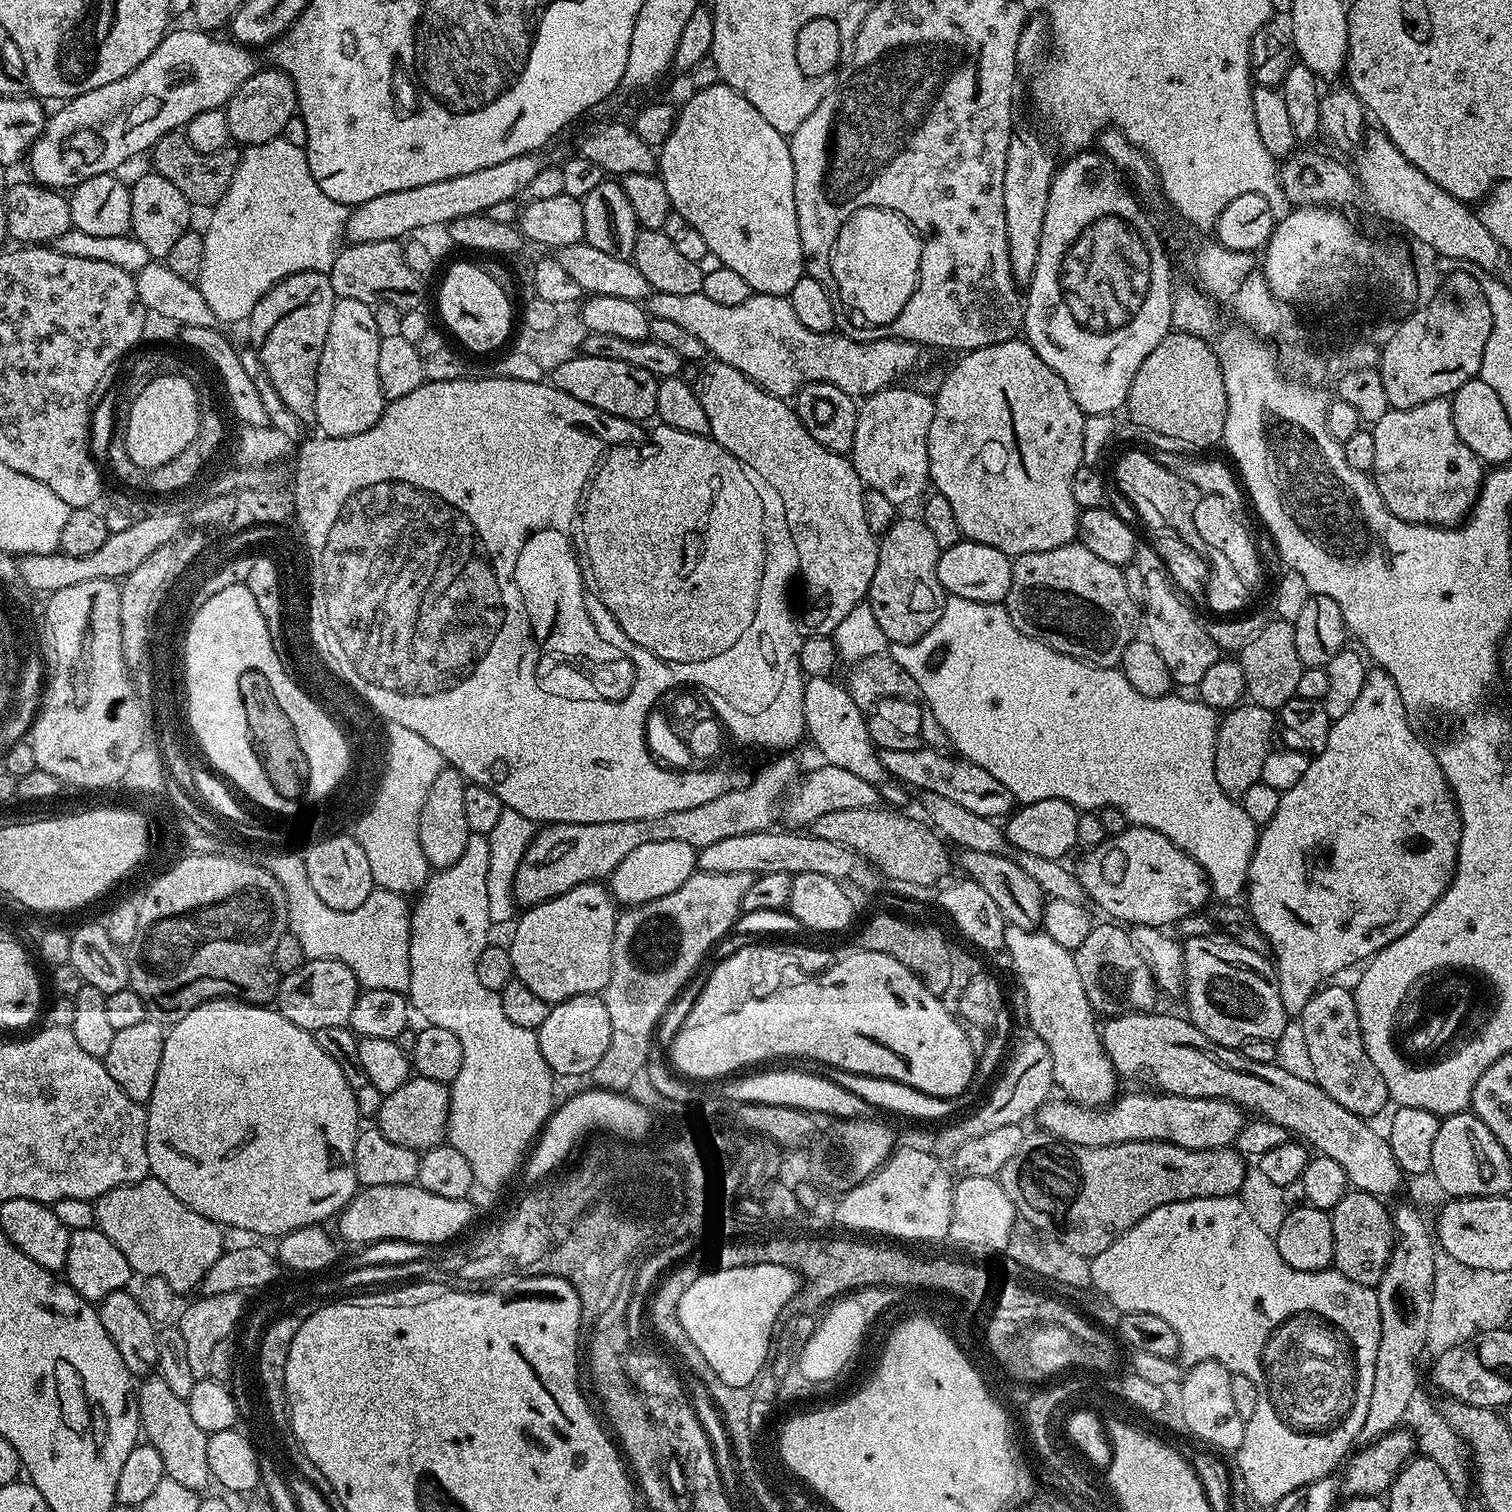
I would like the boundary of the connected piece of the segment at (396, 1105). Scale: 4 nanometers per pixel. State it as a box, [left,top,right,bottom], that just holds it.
[374,1075,449,1154]

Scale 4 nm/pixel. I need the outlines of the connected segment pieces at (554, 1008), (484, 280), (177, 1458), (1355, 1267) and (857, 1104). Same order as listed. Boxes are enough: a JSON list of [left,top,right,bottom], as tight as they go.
[[536,995,613,1077],[440,263,513,352],[136,1374,213,1493],[1331,1190,1394,1286],[721,1068,872,1119]]

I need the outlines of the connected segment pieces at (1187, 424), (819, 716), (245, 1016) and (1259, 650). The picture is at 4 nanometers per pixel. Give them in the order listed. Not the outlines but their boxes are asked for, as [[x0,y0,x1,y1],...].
[[1126,330,1227,448],[805,676,886,785],[146,998,362,1238],[1238,618,1306,710]]

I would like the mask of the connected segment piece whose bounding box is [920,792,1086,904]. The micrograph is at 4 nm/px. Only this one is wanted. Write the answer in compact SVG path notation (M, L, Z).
M925 792L920 799L929 816L927 816L929 823L953 845L956 843L961 849L982 850L986 854L1011 856L1012 861L1018 866L1022 866L1022 870L1026 870L1026 874L1030 874L1030 878L1034 878L1034 882L1038 882L1045 897L1062 898L1065 902L1085 903L1084 887L1080 884L1079 875L1073 869L1071 872L1064 862L1041 858L1038 854L1026 854L1024 850L1013 848L1012 843L1008 841L1005 829L997 821L988 820L982 814L974 814L974 810L960 806L958 802L953 802L950 798L943 797L942 794Z

